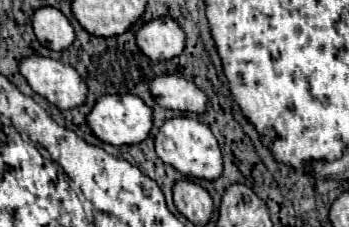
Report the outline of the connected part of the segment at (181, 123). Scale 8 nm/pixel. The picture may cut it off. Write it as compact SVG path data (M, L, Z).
M179 116L179 118L171 118L163 122L163 126L159 128L155 136L155 152L165 164L171 164L183 176L215 180L221 176L221 170L223 170L221 150L213 132L203 122L187 118L187 116Z

